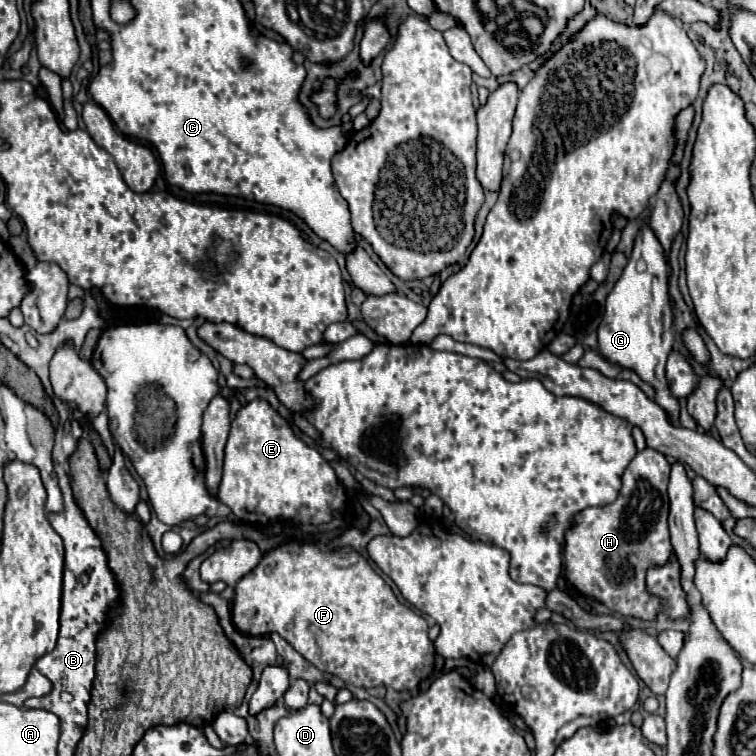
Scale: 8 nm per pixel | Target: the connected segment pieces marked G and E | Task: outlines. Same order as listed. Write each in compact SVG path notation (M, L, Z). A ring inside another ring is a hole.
M645 225L633 245L623 275L615 283L613 291L607 295L605 315L599 325L599 351L611 363L633 369L645 383L655 389L655 403L667 409L673 425L679 423L679 401L671 395L665 379L665 361L673 347L673 311L667 291L667 261L663 257L663 247L655 239L653 231Z
M253 399L245 403L235 419L231 421L229 439L225 445L225 463L223 463L223 477L219 483L217 499L231 507L237 519L245 523L271 523L279 517L293 519L299 523L327 523L333 513L339 513L345 503L345 489L337 479L331 465L319 455L317 449L311 449L303 439L299 439L291 425L265 401Z

